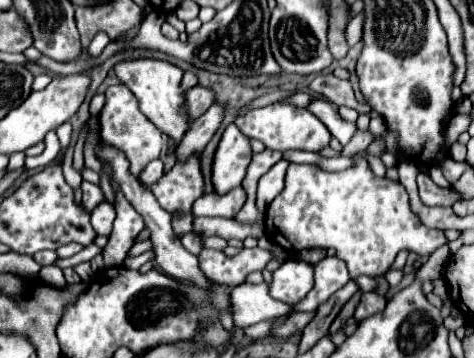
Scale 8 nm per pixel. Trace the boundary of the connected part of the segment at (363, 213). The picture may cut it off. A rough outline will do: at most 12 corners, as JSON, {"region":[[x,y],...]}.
{"region":[[289,164],[265,234],[289,252],[333,248],[351,278],[447,238],[401,182]]}

